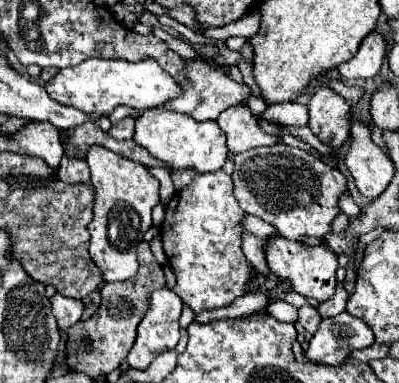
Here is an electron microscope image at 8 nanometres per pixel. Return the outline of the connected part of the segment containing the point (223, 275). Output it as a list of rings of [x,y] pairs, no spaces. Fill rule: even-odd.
[[[222,169],[210,175],[196,175],[192,183],[176,191],[166,205],[160,237],[176,277],[176,287],[172,291],[196,315],[206,309],[226,307],[236,297],[242,297],[250,291],[254,267],[250,267],[242,253],[244,215],[246,213],[240,209],[234,197],[232,177]]]

